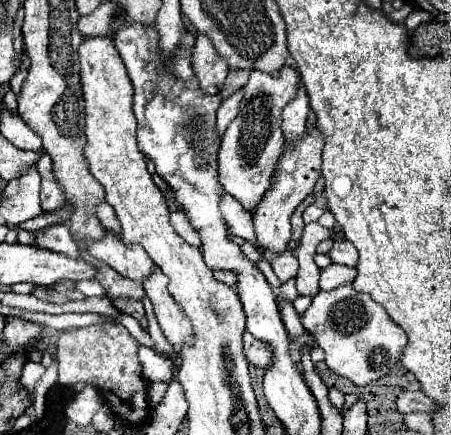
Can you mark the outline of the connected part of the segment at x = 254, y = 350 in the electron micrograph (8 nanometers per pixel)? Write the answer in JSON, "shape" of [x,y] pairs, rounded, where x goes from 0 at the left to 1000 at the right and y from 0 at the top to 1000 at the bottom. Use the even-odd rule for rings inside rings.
{"shape":[[[543,763],[539,768],[539,800],[543,800],[543,818],[552,828],[552,837],[565,837],[574,846],[596,841],[596,800],[588,800],[588,791],[579,791],[579,782],[570,782],[561,768]]]}

